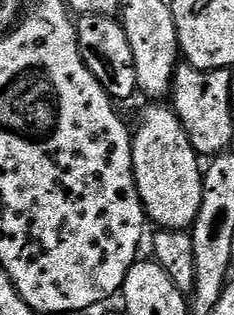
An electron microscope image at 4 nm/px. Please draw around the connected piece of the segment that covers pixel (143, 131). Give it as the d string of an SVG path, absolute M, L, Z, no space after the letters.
M154 101L146 106L150 107L143 109L138 131L136 127L132 135L132 169L146 218L151 224L158 223L154 225L170 231L193 228L202 200L203 160L195 151L173 106L162 101Z

